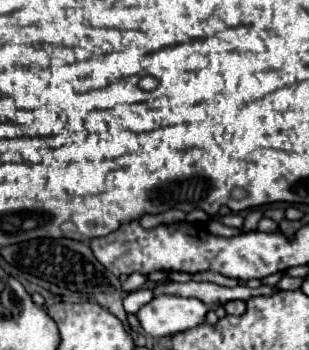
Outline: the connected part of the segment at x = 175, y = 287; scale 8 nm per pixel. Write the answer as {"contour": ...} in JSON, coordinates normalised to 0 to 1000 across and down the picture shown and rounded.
{"contour":[[[534,806],[534,811],[508,811],[495,823],[495,840],[566,840],[566,846],[599,846],[599,851],[638,851],[670,874],[715,874],[741,857],[799,857],[812,846],[838,846],[838,840],[883,840],[896,834],[877,817],[832,817],[832,823],[806,823],[806,817],[761,817],[761,823],[722,823],[702,811],[676,811],[676,806]]]}

